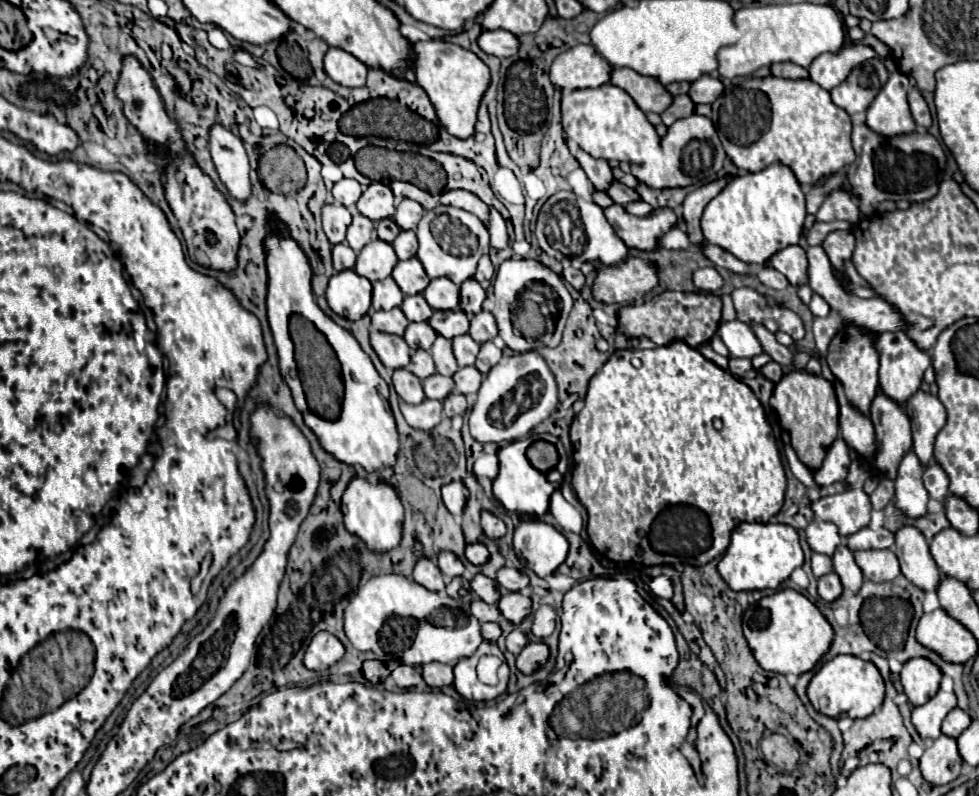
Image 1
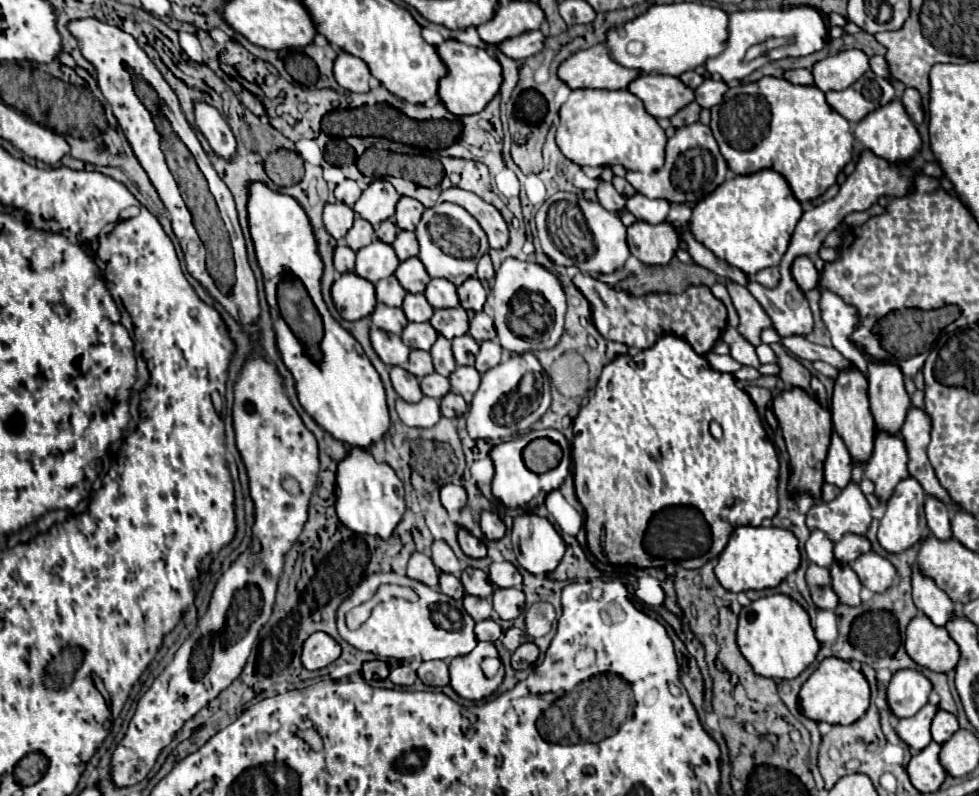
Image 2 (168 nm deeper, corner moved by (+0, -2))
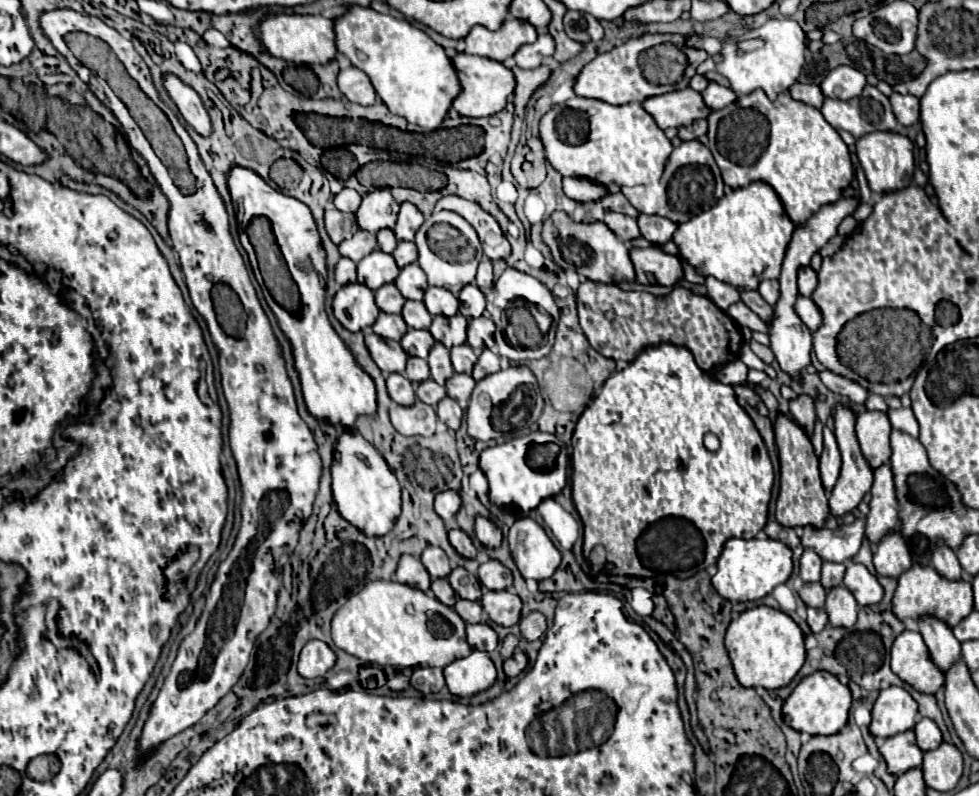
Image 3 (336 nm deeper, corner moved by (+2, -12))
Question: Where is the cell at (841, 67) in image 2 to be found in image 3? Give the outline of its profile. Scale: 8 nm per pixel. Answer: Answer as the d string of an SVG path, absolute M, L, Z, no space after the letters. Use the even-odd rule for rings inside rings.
M840 65L824 77L824 81L820 83L820 89L826 97L848 101L850 97L856 97L858 93L862 93L864 85L866 85L864 73L860 73L854 67Z

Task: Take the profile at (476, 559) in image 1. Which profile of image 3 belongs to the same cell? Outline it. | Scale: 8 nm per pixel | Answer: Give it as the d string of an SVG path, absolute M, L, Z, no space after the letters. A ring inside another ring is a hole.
M454 529L454 531L450 531L448 537L450 537L452 547L454 547L462 557L466 557L466 559L474 559L474 557L476 557L476 547L472 545L470 537L468 537L462 529Z

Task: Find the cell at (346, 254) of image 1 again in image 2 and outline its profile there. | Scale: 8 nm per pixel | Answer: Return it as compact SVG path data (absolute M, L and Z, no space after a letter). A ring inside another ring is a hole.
M340 243L336 247L336 251L334 251L334 267L336 267L336 271L338 273L354 271L354 257L356 257L356 253L348 245Z

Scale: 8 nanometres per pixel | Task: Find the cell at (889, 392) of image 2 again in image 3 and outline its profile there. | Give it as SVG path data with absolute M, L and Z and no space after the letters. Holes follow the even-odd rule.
M866 411L856 419L856 435L862 445L864 457L870 461L870 467L876 469L890 461L890 433L892 423L884 411Z

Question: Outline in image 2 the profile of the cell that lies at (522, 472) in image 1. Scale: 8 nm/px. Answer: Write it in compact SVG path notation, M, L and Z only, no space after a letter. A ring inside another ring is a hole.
M554 429L530 431L530 433L526 433L526 435L514 437L514 439L510 439L510 441L498 443L498 445L494 445L494 447L490 449L490 459L492 459L492 463L494 463L492 495L494 495L494 497L498 497L498 499L500 499L506 507L510 507L510 509L516 509L516 507L530 507L530 509L534 509L534 507L542 505L542 503L544 503L544 499L546 499L546 495L548 495L550 491L558 489L558 487L562 485L564 477L570 473L571 466L569 442L566 440L564 435L560 435L560 433L558 433L558 431L554 431ZM537 438L554 439L554 441L556 441L556 439L564 439L564 445L561 445L563 451L562 461L556 469L546 471L546 473L542 473L542 475L532 473L532 471L524 465L524 461L522 461L522 449L528 445L528 441L532 441L532 439Z

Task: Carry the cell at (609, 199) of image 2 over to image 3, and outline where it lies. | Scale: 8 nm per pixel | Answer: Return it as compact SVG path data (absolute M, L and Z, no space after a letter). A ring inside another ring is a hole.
M606 211L606 213L604 213L604 223L606 223L622 241L630 241L630 239L634 239L634 237L640 237L636 219L628 217L628 215L624 215L624 213Z

